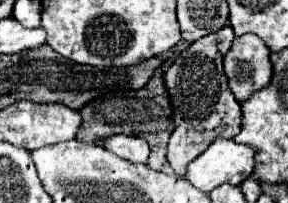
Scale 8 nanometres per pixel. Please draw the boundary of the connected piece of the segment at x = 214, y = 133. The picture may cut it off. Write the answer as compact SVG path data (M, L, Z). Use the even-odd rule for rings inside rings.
M229 25L221 27L221 31L215 31L213 35L205 35L205 39L197 39L189 49L179 53L163 75L175 123L167 145L167 161L181 177L185 176L187 165L201 155L201 149L217 137L235 137L241 129L241 105L229 91L227 77L223 73L223 55L231 49L233 39L235 33Z

